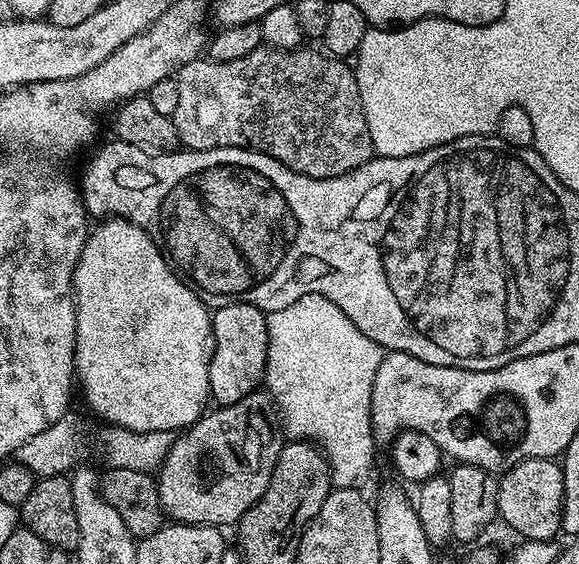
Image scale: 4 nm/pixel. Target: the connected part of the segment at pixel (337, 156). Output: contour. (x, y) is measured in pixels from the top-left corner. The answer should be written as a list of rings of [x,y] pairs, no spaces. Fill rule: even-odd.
[[[261,46],[237,61],[213,62],[200,57],[177,72],[177,109],[173,116],[175,138],[188,151],[208,151],[218,147],[240,147],[260,151],[302,175],[328,179],[348,175],[373,157],[369,125],[361,105],[357,77],[350,62],[319,51],[281,51]]]

